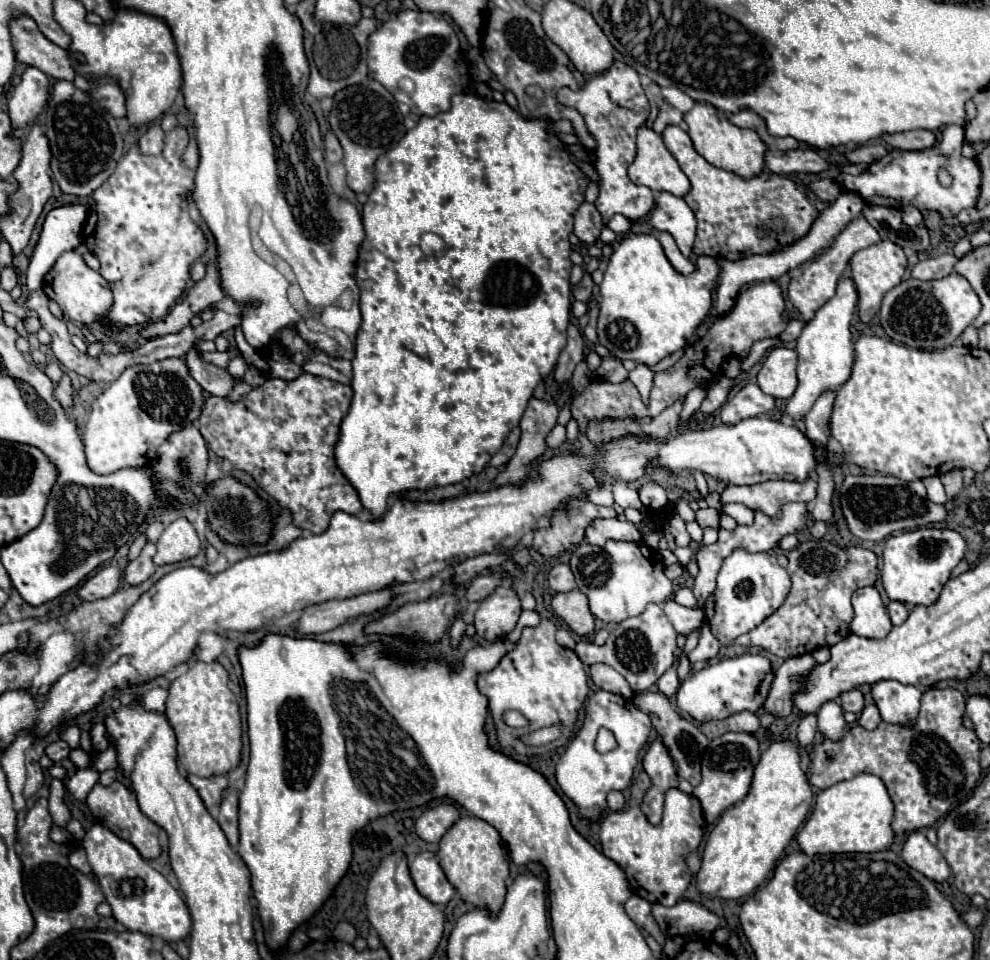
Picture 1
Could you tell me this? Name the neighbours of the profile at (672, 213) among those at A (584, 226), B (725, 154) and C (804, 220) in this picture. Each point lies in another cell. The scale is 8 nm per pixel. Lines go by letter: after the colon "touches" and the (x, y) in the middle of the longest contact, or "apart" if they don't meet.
A: apart
B: apart
C: touches (696, 223)

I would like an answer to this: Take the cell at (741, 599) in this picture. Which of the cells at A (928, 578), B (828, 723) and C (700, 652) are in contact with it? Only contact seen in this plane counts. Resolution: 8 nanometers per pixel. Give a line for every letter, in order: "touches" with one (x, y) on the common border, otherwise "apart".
A: apart
B: apart
C: touches (713, 634)

